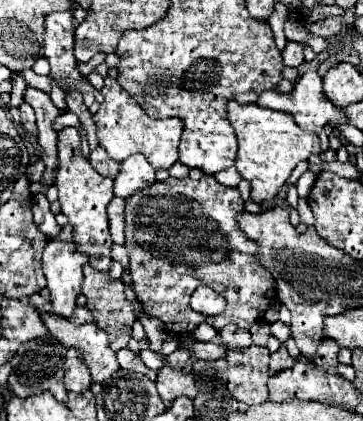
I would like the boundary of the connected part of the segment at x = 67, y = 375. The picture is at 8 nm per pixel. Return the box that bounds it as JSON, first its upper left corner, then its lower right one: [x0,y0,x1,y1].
[64,350,92,394]

